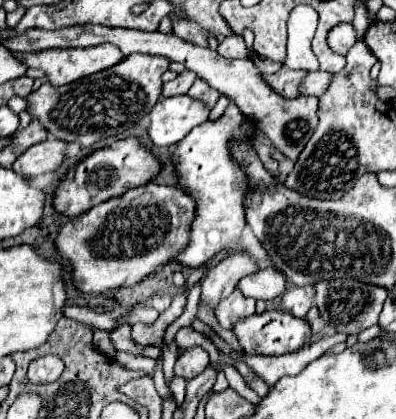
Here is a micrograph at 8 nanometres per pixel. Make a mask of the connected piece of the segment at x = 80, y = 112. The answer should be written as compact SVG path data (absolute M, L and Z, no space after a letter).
M131 54L123 64L117 64L115 68L109 68L107 72L97 72L95 76L65 84L65 86L51 86L45 82L37 92L29 94L29 112L33 118L41 120L41 124L47 128L49 134L53 134L57 140L63 142L77 142L85 148L93 146L99 140L121 136L131 126L139 124L155 106L155 102L161 96L161 74L169 68L169 60L163 60L163 56L147 56L147 54Z

